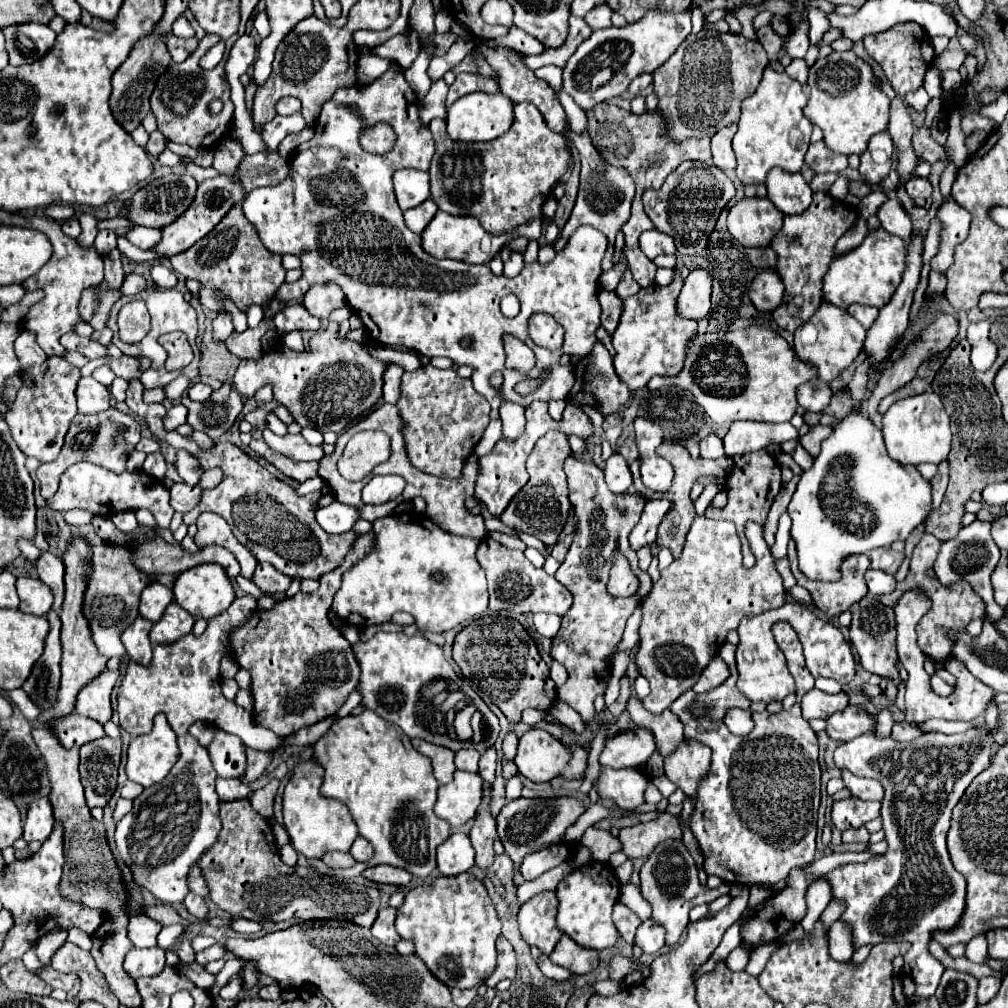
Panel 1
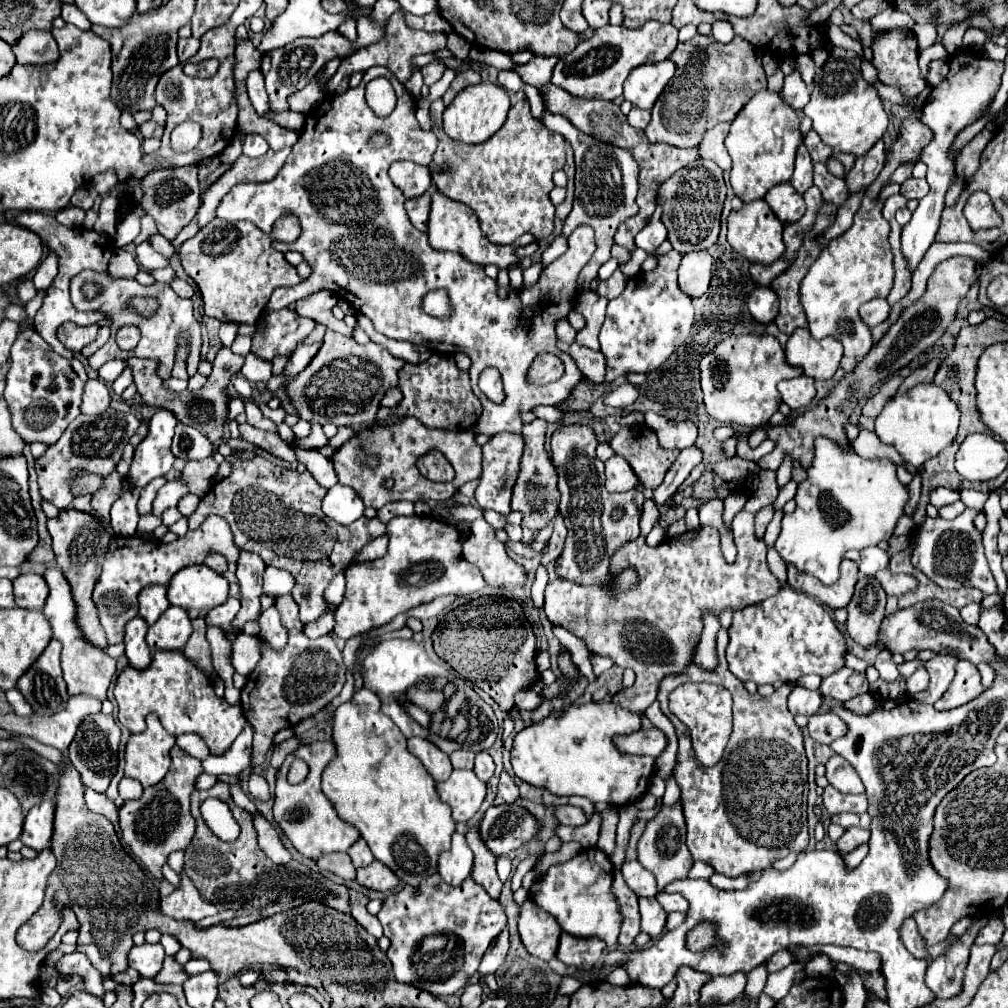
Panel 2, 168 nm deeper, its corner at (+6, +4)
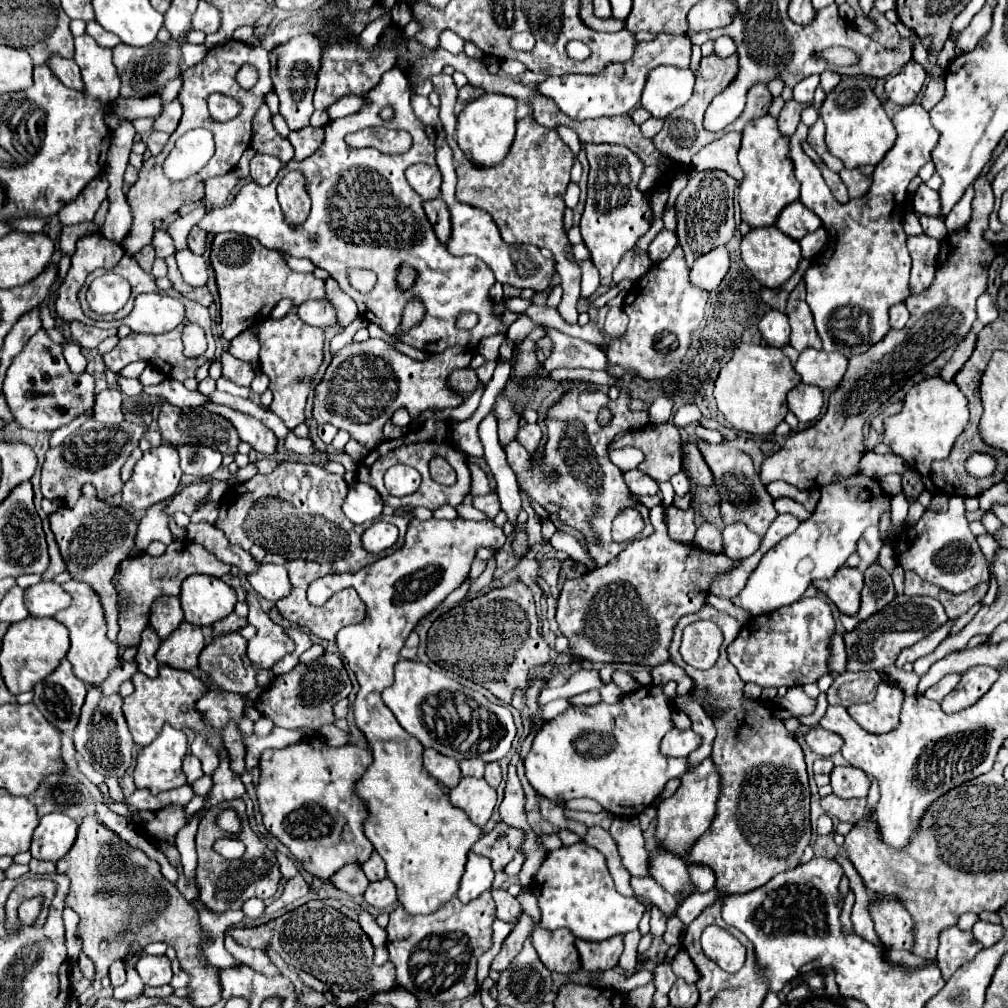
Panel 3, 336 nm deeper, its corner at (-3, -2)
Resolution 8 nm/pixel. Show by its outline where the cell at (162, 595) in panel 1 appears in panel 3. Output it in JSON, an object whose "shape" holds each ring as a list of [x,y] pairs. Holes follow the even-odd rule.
{"shape":[[[164,595],[152,603],[150,611],[150,625],[156,629],[160,639],[166,639],[180,623],[182,623],[182,609],[180,599],[172,595]]]}

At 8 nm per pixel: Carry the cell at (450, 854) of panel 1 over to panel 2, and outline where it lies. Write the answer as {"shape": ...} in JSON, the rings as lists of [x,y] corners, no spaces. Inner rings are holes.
{"shape":[[[455,833],[451,849],[439,857],[439,875],[447,885],[461,885],[469,875],[473,867],[473,851],[467,845],[465,835]]]}

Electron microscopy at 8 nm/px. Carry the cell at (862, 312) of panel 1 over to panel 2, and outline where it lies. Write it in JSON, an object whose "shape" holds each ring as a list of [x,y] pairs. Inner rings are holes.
{"shape":[[[871,299],[859,311],[861,311],[863,321],[867,321],[867,325],[875,327],[875,325],[887,321],[887,317],[891,313],[891,307],[889,307],[889,303],[885,299]]]}

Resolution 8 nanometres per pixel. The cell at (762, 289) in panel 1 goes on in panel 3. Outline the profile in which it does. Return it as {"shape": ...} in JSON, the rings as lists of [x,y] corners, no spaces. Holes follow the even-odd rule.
{"shape":[[[772,309],[766,311],[766,315],[758,323],[758,329],[770,347],[784,347],[786,343],[790,343],[790,323],[786,313]]]}

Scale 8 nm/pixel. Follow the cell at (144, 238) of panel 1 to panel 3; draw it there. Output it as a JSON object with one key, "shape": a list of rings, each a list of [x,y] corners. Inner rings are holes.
{"shape":[[[184,249],[184,251],[176,251],[176,263],[178,263],[178,269],[184,277],[184,281],[188,285],[194,285],[194,287],[200,287],[200,285],[206,285],[206,279],[208,279],[208,263],[202,255],[194,255],[192,251]]]}

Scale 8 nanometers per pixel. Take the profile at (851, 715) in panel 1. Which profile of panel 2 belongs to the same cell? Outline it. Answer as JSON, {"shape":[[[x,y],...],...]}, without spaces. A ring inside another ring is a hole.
{"shape":[[[823,713],[823,715],[811,715],[809,723],[807,723],[809,735],[817,741],[817,743],[831,743],[839,737],[843,737],[843,733],[847,733],[847,725],[835,717],[835,713]]]}

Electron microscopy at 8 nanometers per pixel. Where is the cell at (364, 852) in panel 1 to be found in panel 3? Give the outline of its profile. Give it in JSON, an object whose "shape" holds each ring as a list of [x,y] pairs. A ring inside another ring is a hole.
{"shape":[[[376,851],[372,853],[372,857],[370,857],[366,863],[362,863],[362,869],[364,869],[364,873],[366,873],[366,877],[368,877],[370,881],[380,881],[380,879],[386,877],[384,861],[382,861],[382,857],[380,857]]]}

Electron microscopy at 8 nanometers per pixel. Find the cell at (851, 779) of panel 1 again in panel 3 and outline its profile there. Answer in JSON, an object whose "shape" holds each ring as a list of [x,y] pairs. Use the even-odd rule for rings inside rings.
{"shape":[[[846,765],[846,767],[834,767],[830,773],[830,785],[834,789],[834,795],[842,799],[852,797],[868,797],[870,789],[870,777],[858,767]]]}

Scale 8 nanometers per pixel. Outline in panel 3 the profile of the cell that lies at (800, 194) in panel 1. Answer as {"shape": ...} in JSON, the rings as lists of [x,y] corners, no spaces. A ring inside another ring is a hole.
{"shape":[[[796,201],[796,203],[788,203],[788,207],[780,213],[776,227],[782,233],[786,233],[788,237],[800,241],[806,233],[812,233],[818,227],[822,227],[822,223],[814,211],[808,211],[808,207],[804,207],[804,203]]]}

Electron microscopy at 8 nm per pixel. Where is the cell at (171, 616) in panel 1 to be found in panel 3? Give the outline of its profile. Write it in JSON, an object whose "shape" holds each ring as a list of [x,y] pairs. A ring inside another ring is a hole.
{"shape":[[[182,621],[180,627],[160,643],[156,659],[162,665],[170,665],[174,669],[194,671],[198,665],[198,655],[204,649],[202,629],[194,623]]]}

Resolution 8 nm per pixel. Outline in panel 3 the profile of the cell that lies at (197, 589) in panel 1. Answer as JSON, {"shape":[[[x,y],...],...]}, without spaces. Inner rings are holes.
{"shape":[[[190,575],[180,593],[184,619],[198,627],[212,625],[234,611],[236,591],[212,575]]]}

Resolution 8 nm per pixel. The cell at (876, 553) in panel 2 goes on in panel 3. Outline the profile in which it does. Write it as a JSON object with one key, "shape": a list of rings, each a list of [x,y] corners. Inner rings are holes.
{"shape":[[[868,527],[868,531],[862,535],[858,543],[858,555],[866,565],[872,565],[878,563],[880,549],[882,549],[882,541],[878,537],[878,527]]]}

